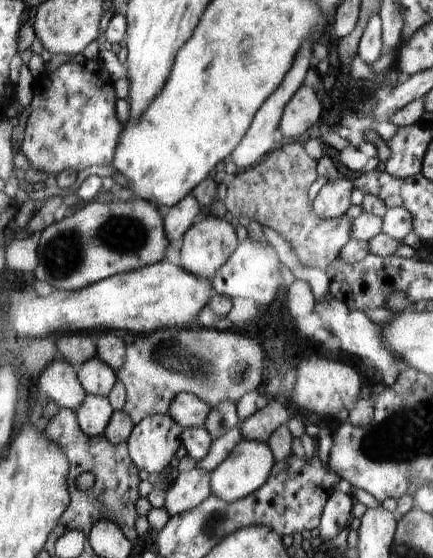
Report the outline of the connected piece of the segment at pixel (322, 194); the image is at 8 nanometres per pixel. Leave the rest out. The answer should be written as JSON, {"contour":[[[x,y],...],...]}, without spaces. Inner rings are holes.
{"contour":[[[346,177],[323,180],[315,190],[314,212],[323,219],[343,217],[352,205],[350,194],[354,188],[353,182]]]}

